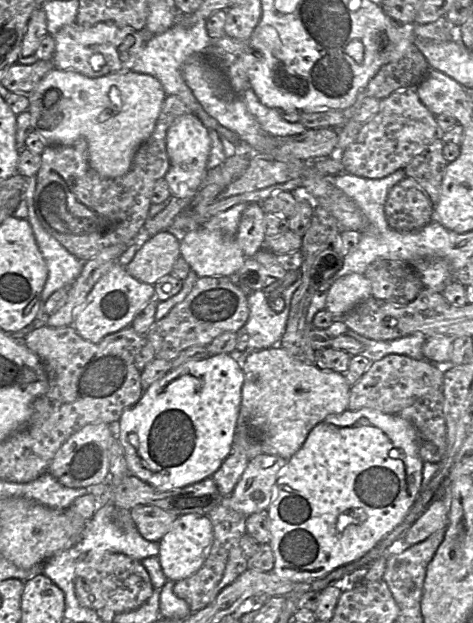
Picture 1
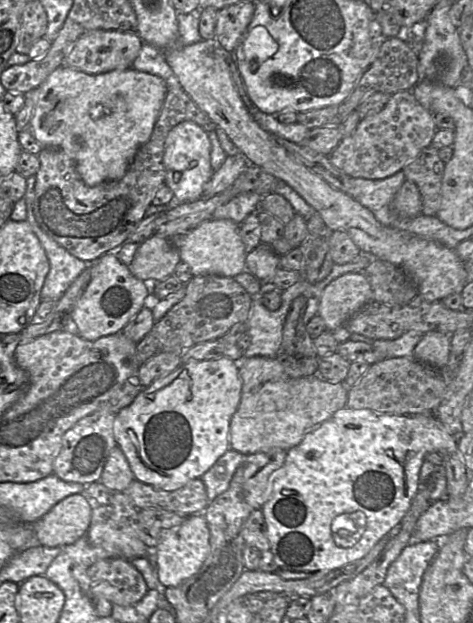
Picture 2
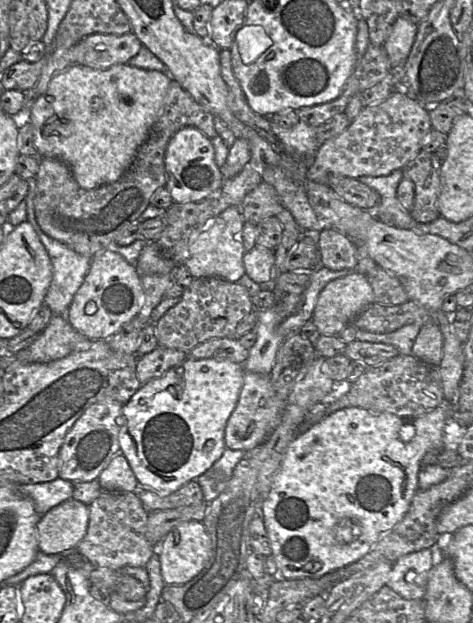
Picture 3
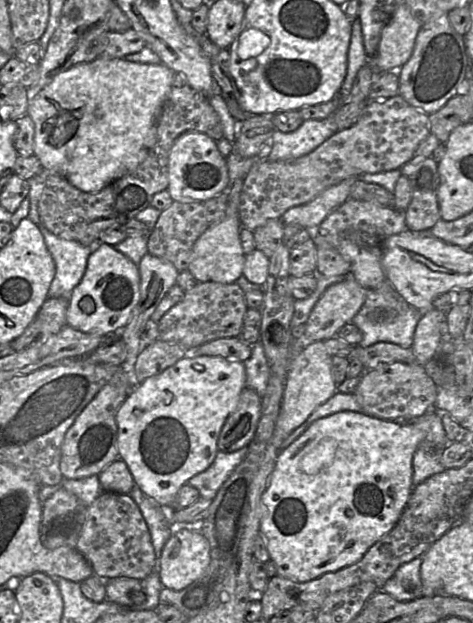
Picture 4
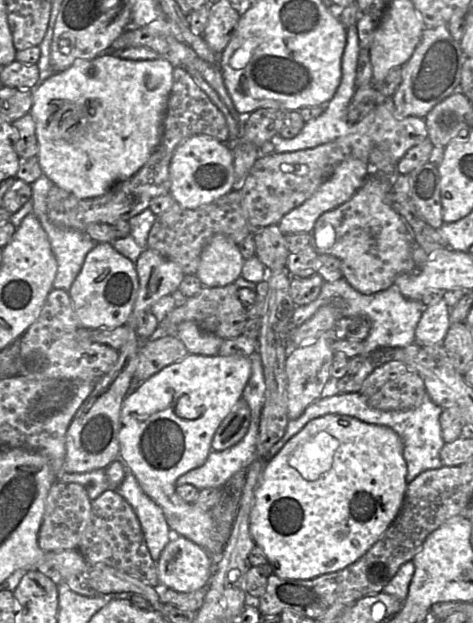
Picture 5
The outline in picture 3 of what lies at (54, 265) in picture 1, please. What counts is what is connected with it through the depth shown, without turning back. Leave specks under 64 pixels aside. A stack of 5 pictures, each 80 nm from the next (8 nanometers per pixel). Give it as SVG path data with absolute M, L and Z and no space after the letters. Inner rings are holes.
M32 177L27 181L28 191L25 196L27 221L33 226L41 243L44 245L51 264L52 264L52 280L44 297L44 304L49 307L53 315L65 316L72 299L77 290L82 285L86 274L90 267L92 258L81 255L74 250L67 247L65 244L47 235L39 226L35 211L34 211L34 197L36 195L36 177Z

